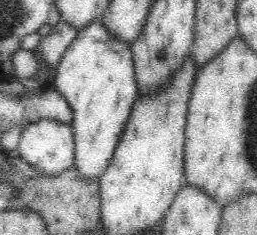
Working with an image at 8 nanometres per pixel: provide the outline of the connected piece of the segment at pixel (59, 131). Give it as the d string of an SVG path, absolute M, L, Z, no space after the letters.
M50 119L28 124L17 149L20 158L46 176L68 171L74 163L72 126Z

